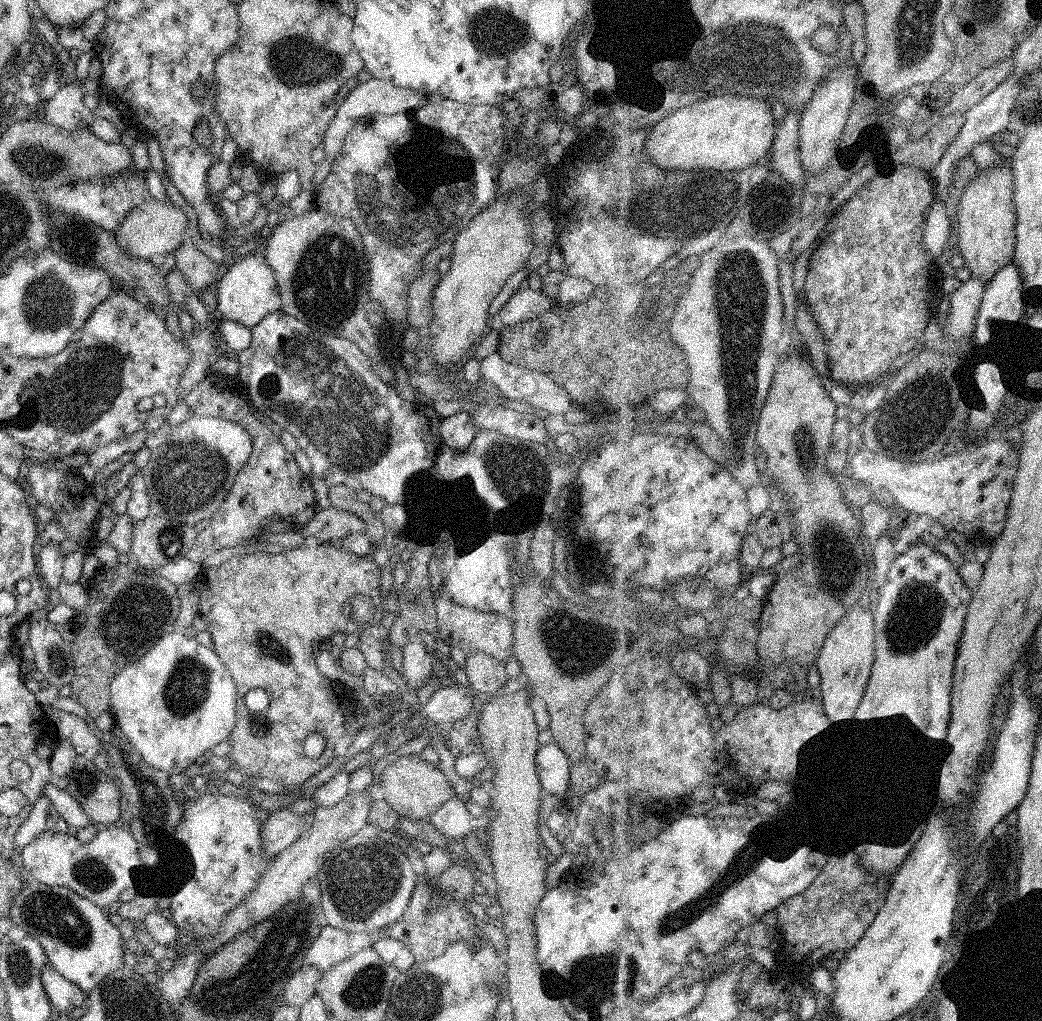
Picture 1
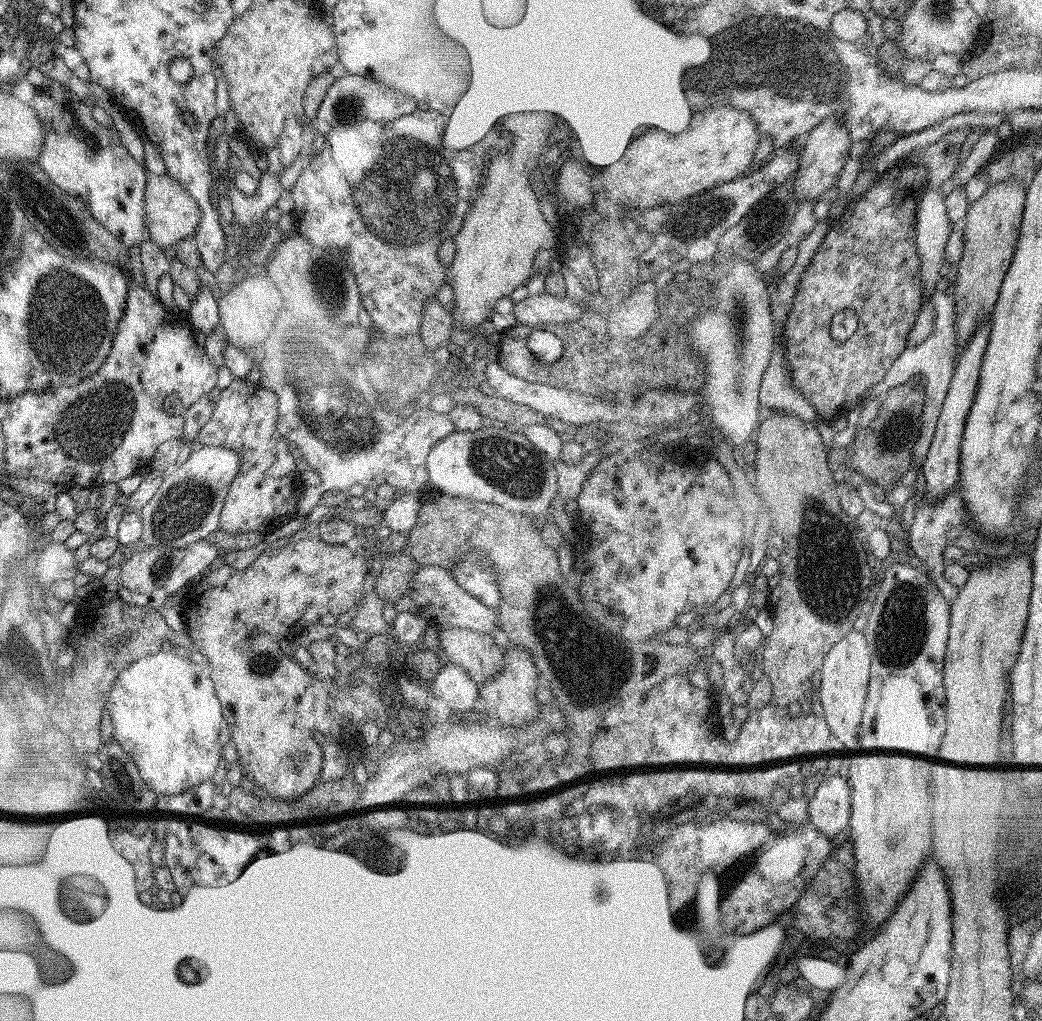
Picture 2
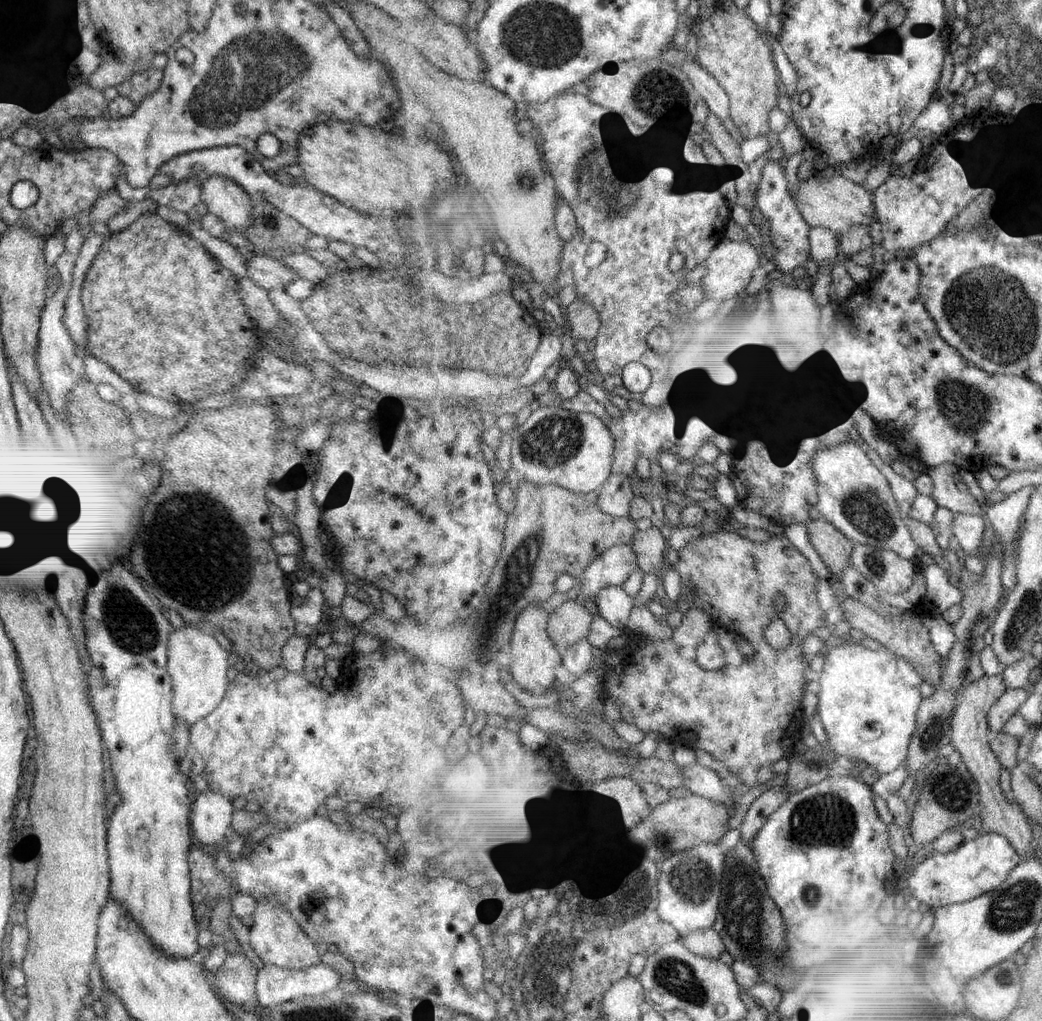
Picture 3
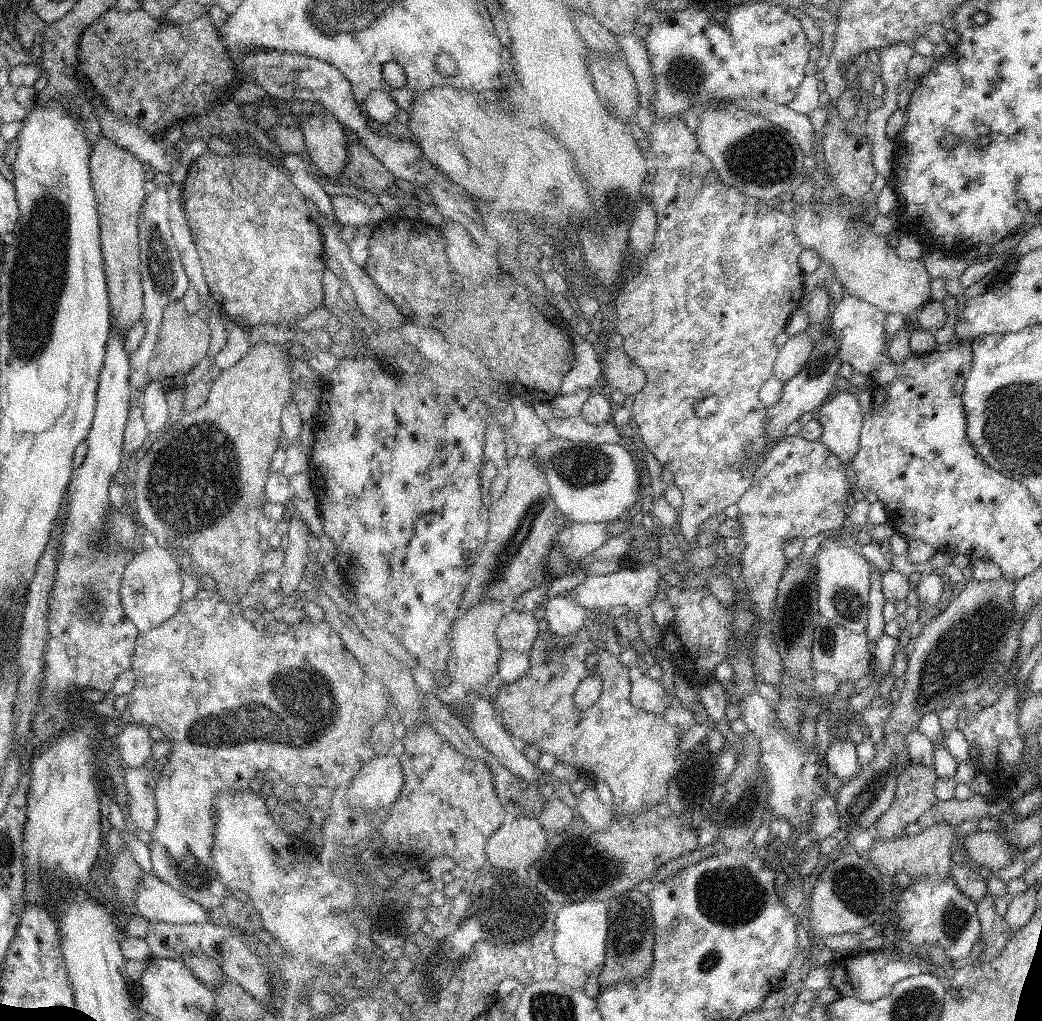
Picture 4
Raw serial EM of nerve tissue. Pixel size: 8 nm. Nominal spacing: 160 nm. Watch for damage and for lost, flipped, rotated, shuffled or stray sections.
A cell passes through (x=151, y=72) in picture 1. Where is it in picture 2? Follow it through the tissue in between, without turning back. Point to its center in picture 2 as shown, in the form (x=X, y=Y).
(x=158, y=1)

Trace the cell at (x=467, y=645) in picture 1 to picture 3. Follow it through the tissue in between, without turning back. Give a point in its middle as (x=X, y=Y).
(x=612, y=569)

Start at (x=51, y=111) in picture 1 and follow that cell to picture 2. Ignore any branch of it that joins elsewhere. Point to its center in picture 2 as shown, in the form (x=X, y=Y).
(x=109, y=186)

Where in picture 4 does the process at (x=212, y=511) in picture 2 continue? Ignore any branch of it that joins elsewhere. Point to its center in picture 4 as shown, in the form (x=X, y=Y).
(x=844, y=574)

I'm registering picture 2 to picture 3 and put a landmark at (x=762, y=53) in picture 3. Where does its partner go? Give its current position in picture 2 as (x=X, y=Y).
(x=254, y=44)

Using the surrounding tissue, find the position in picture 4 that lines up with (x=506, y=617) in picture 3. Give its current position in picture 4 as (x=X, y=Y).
(x=458, y=626)

